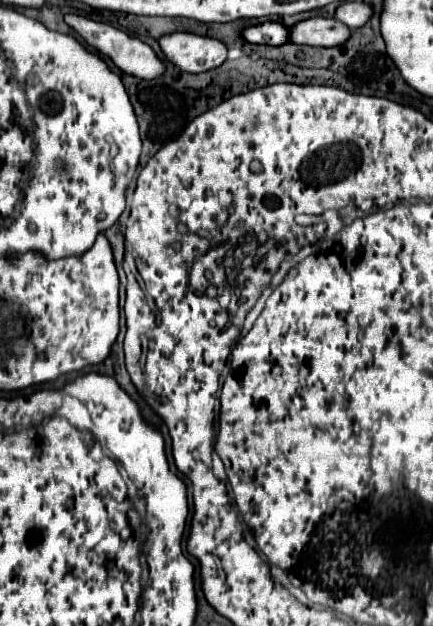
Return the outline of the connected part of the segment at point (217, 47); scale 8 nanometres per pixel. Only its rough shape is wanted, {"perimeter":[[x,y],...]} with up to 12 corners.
{"perimeter":[[195,33],[163,35],[167,61],[203,73],[227,59],[221,41]]}

